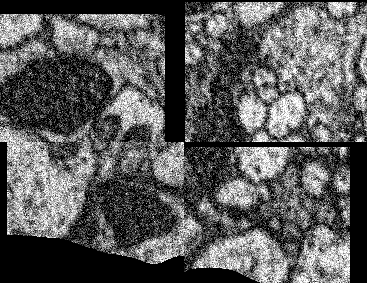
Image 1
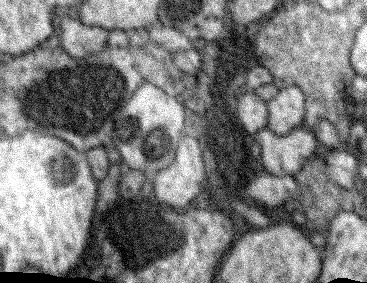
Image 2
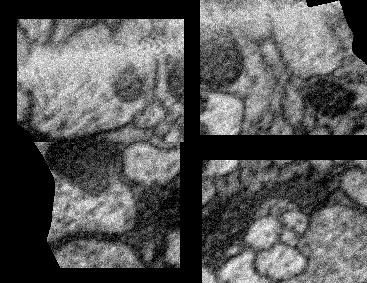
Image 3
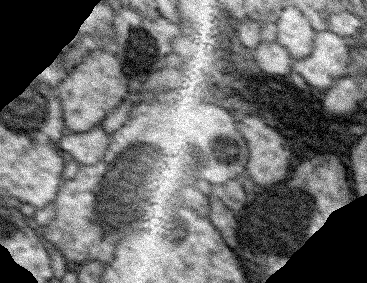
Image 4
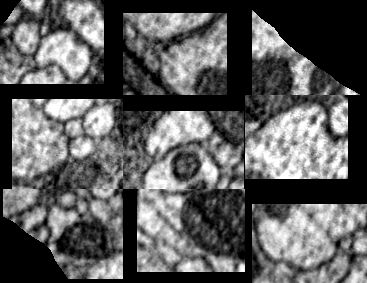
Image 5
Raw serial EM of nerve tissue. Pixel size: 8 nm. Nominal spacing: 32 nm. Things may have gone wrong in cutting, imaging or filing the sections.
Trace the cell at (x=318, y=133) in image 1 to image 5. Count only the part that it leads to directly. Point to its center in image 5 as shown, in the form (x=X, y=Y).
(x=26, y=34)

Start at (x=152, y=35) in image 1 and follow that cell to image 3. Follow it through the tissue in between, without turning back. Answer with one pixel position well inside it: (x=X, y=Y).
(x=293, y=108)

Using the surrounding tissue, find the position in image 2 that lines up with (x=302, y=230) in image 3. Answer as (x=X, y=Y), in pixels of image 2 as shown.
(x=268, y=77)

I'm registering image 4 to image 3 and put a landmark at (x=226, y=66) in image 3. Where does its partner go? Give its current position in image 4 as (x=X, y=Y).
(x=143, y=156)

